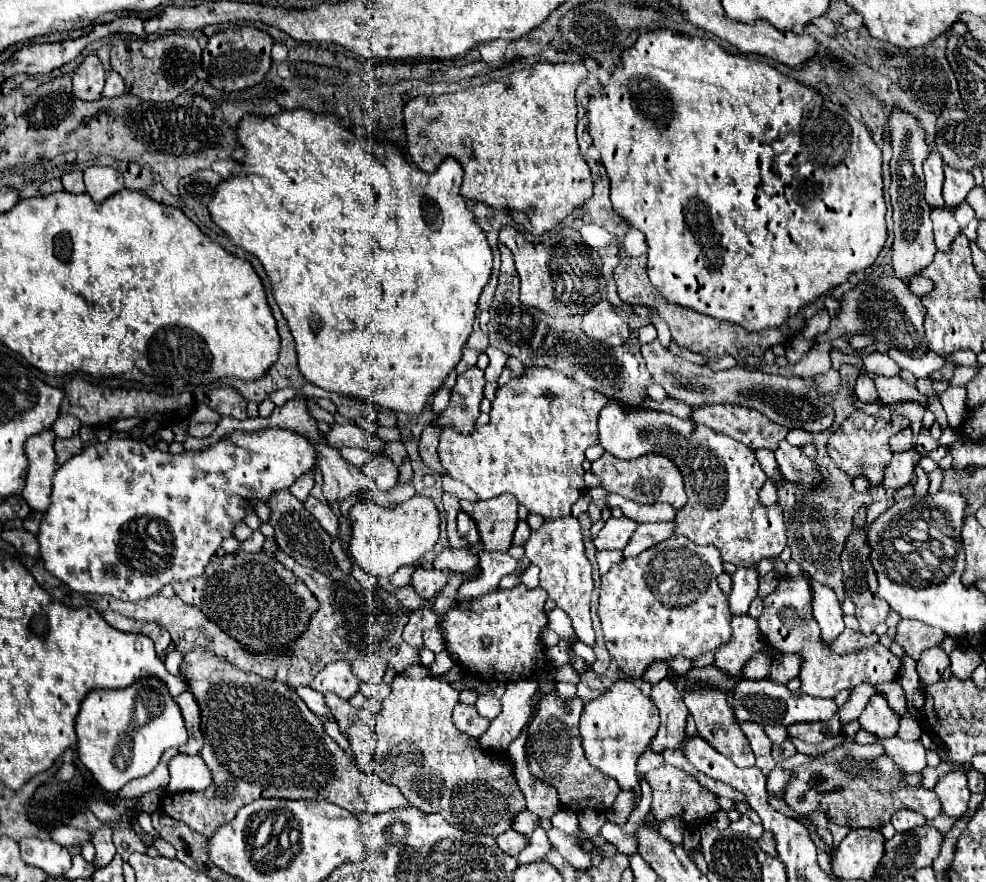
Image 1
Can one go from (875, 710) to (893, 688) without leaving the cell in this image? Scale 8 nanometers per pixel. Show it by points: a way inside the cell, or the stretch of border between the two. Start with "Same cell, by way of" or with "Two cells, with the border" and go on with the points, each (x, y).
Two cells, with the border (878, 692), (884, 695), (884, 697), (886, 697), (890, 709), (892, 709), (892, 711), (899, 717), (899, 720)

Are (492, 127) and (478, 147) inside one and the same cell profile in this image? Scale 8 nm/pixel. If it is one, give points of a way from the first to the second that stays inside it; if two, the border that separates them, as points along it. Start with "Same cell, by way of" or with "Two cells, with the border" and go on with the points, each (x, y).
Same cell, by way of (485, 148)

